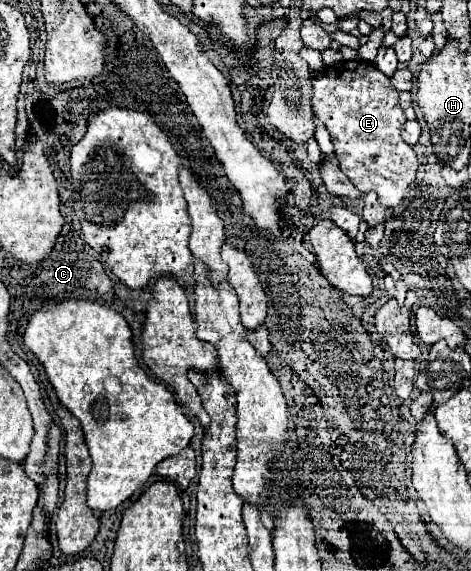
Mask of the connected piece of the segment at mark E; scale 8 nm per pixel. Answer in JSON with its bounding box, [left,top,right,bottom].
[312,61,414,207]

